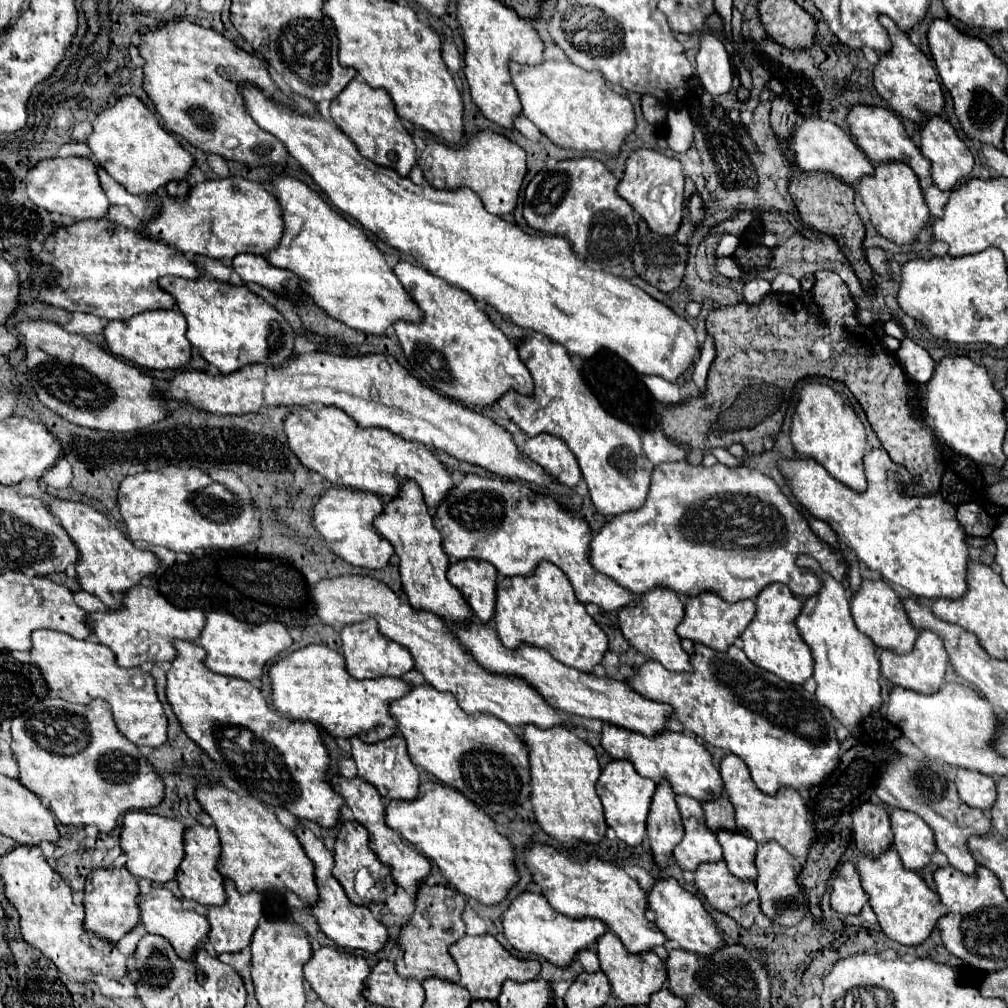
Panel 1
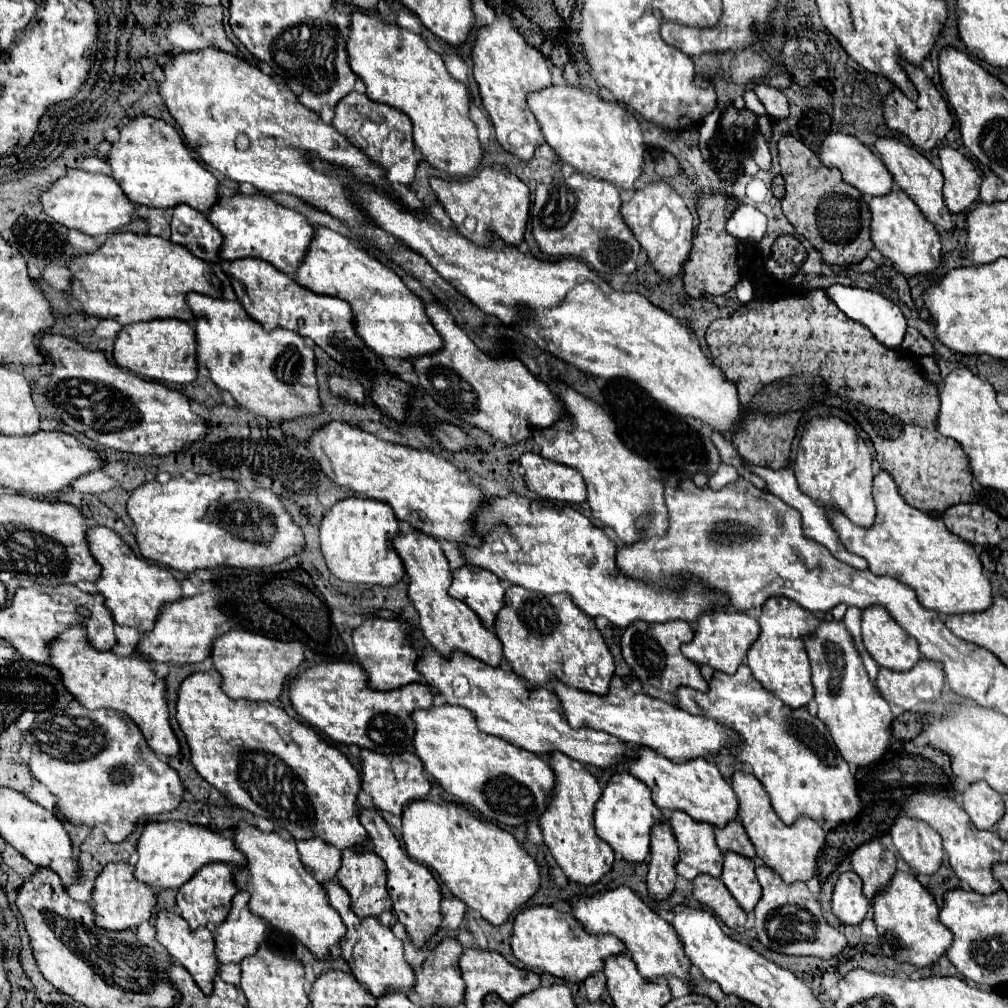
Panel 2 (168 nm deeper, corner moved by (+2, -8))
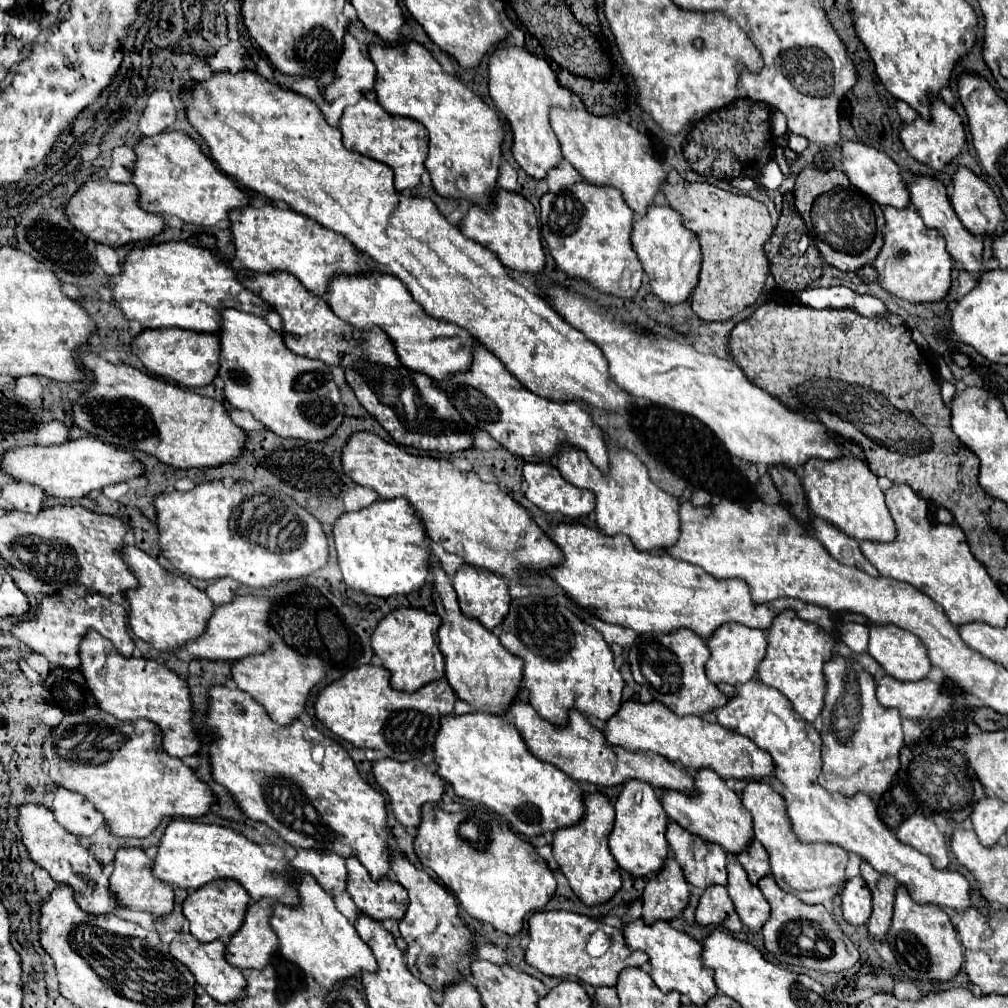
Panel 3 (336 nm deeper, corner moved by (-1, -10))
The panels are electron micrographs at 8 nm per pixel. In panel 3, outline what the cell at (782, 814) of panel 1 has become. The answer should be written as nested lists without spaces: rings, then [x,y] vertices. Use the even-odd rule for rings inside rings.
[[[760,780],[746,782],[746,788],[742,792],[742,802],[746,810],[752,814],[754,836],[768,850],[772,876],[782,886],[782,890],[798,896],[806,904],[830,904],[836,892],[846,882],[844,868],[848,862],[848,852],[832,844],[800,842],[792,832],[790,820],[786,816],[784,800],[768,782],[760,782]]]

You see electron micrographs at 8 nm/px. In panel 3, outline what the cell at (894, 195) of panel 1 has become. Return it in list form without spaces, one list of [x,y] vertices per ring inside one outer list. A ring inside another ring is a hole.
[[[884,208],[886,218],[886,236],[884,246],[874,262],[878,272],[878,284],[898,298],[908,302],[936,302],[942,300],[950,288],[950,272],[952,272],[952,256],[946,250],[946,242],[938,230],[926,228],[920,214],[912,208]]]

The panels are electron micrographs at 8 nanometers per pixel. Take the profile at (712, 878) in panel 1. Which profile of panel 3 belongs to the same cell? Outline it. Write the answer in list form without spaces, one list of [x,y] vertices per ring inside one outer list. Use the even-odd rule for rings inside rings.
[[[720,884],[708,886],[700,896],[700,904],[696,908],[696,922],[704,926],[720,926],[732,934],[738,934],[742,930],[742,920],[736,914],[726,888]]]

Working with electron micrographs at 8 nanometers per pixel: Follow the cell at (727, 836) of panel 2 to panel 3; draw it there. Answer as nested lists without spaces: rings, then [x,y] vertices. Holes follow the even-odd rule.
[[[750,844],[746,846],[746,850],[742,850],[740,854],[734,854],[734,858],[744,866],[744,870],[748,872],[750,882],[758,882],[762,876],[770,874],[770,864],[768,864],[768,854],[764,850],[764,846],[758,844]]]

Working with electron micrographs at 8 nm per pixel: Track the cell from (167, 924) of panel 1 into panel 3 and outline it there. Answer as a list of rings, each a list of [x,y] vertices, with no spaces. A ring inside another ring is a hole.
[[[178,932],[176,938],[170,942],[170,954],[186,964],[190,972],[194,974],[196,982],[216,1000],[216,1002],[236,1002],[244,998],[244,974],[240,968],[230,966],[224,960],[224,942],[222,940],[212,940],[212,942],[196,942],[196,938],[188,932]]]

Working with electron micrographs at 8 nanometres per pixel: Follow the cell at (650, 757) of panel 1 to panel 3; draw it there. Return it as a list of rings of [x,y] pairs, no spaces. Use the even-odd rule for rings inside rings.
[[[708,768],[692,772],[692,782],[696,782],[696,798],[684,798],[684,794],[664,794],[664,790],[660,790],[660,802],[664,806],[664,812],[670,816],[670,820],[678,822],[702,840],[720,844],[728,854],[742,852],[754,838],[754,832],[752,818],[744,808],[740,796],[734,790],[730,790],[714,770]]]

